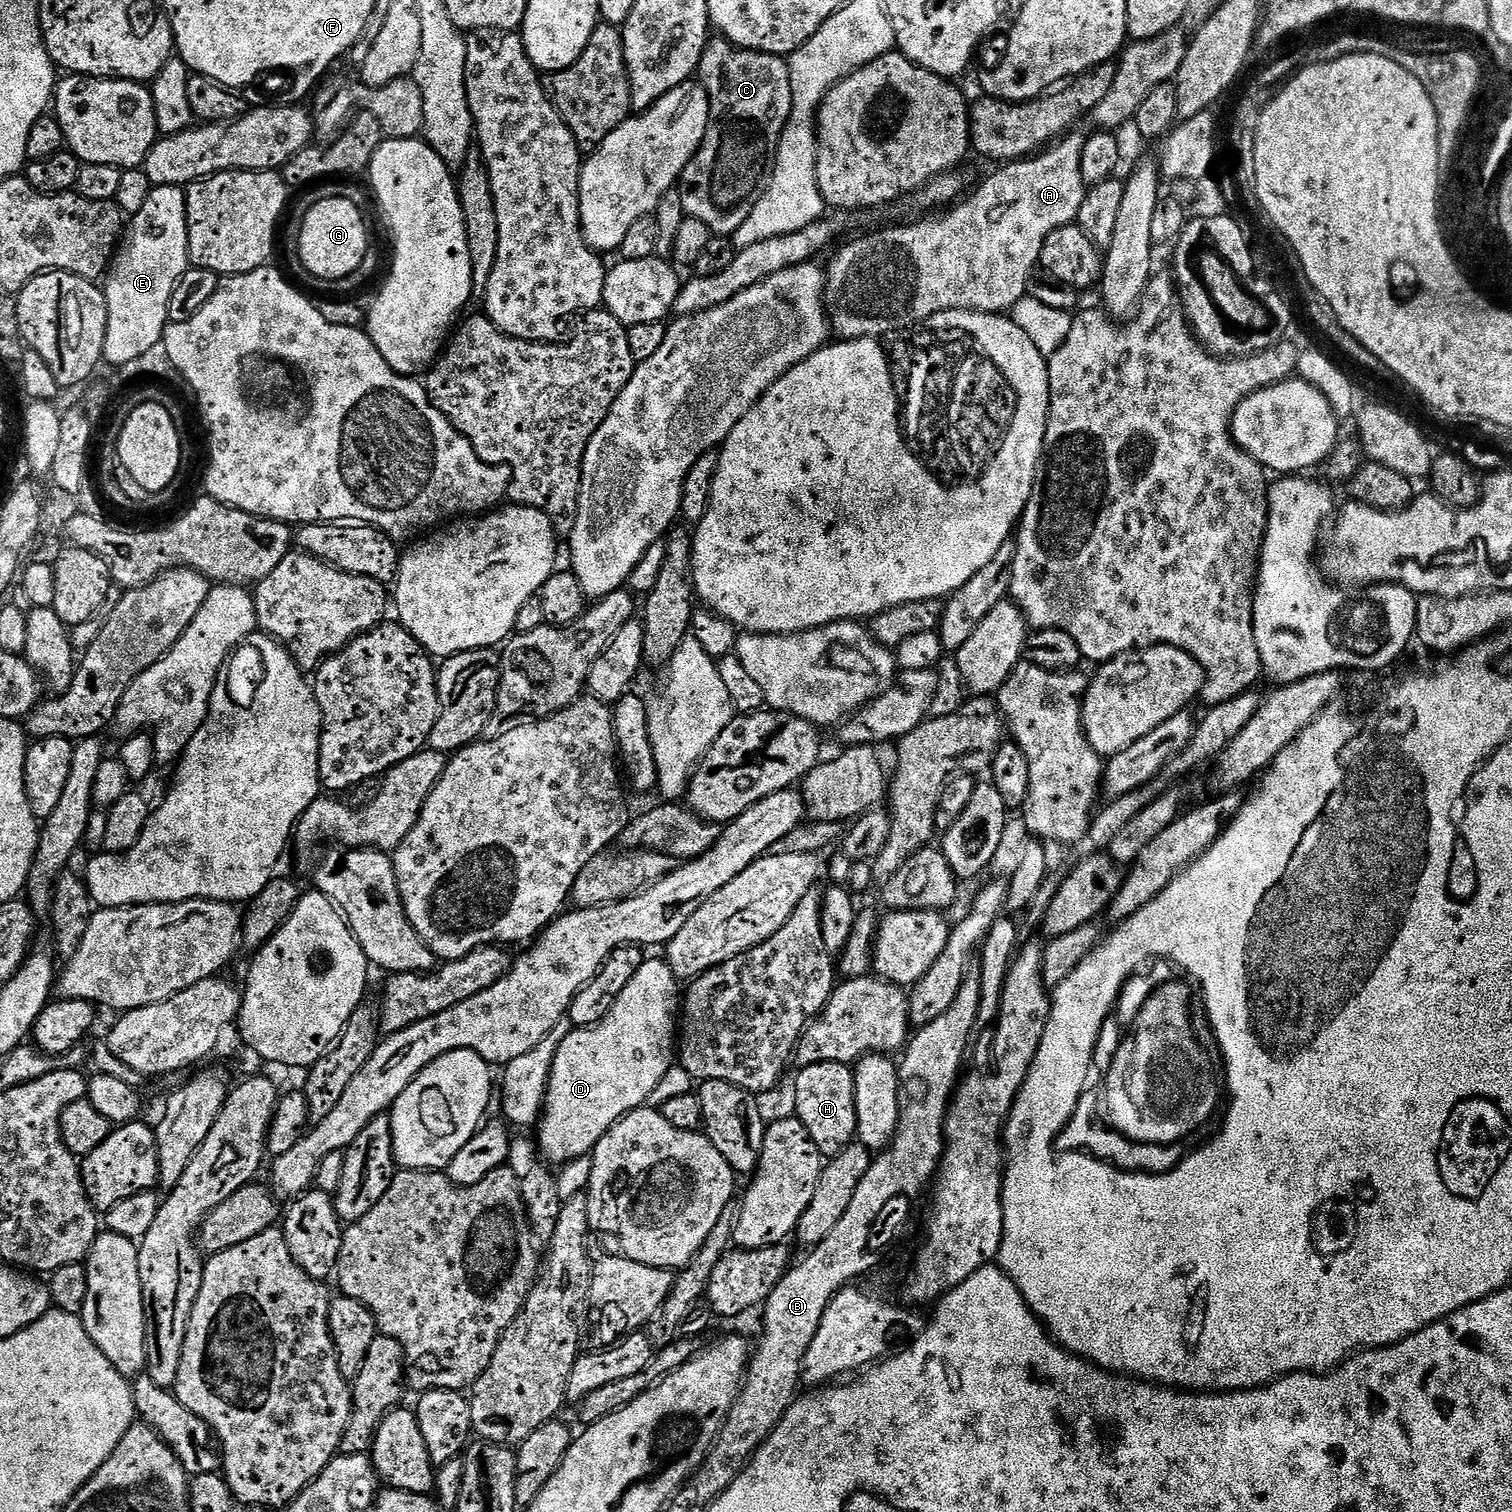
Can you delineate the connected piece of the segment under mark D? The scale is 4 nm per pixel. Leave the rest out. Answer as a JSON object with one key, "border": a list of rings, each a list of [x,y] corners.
{"border":[[[645,959],[644,964],[638,970],[638,974],[634,974],[634,978],[630,978],[630,986],[626,986],[626,990],[622,990],[622,994],[618,994],[618,998],[614,1002],[614,1006],[610,1006],[610,1014],[606,1014],[606,1018],[602,1018],[602,1022],[598,1022],[592,1028],[577,1028],[558,1046],[558,1050],[554,1054],[554,1062],[552,1063],[552,1073],[548,1075],[548,1087],[543,1093],[544,1096],[544,1117],[540,1120],[540,1136],[538,1135],[538,1147],[540,1155],[548,1161],[552,1166],[563,1166],[570,1160],[579,1160],[587,1157],[596,1144],[612,1129],[627,1112],[633,1112],[636,1108],[643,1108],[648,1103],[650,1094],[654,1094],[654,1086],[658,1086],[658,1082],[662,1082],[662,1078],[666,1078],[666,1074],[674,1067],[674,1057],[678,1052],[678,1016],[677,1013],[682,1008],[682,992],[678,987],[676,975],[673,974],[672,968],[668,964],[667,959],[652,960]]]}

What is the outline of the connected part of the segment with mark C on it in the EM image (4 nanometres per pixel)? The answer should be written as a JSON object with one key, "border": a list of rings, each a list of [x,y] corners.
{"border":[[[712,38],[704,48],[698,76],[708,92],[709,125],[700,149],[692,155],[692,161],[679,178],[678,190],[682,194],[685,217],[693,216],[698,218],[698,222],[706,222],[708,229],[717,236],[731,237],[738,226],[750,218],[754,206],[758,206],[762,194],[766,194],[772,181],[782,130],[790,118],[790,70],[783,56],[769,52],[749,52],[723,38]]]}

